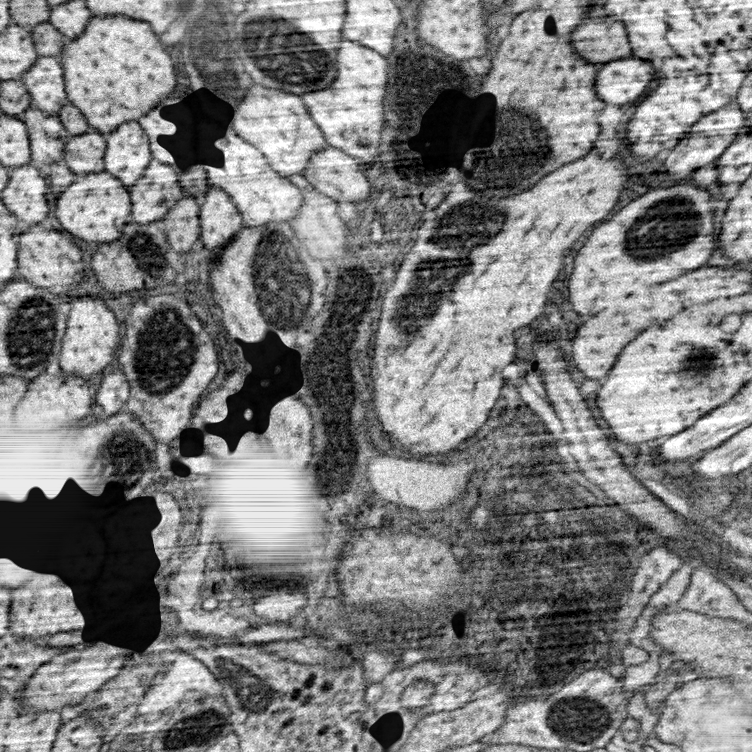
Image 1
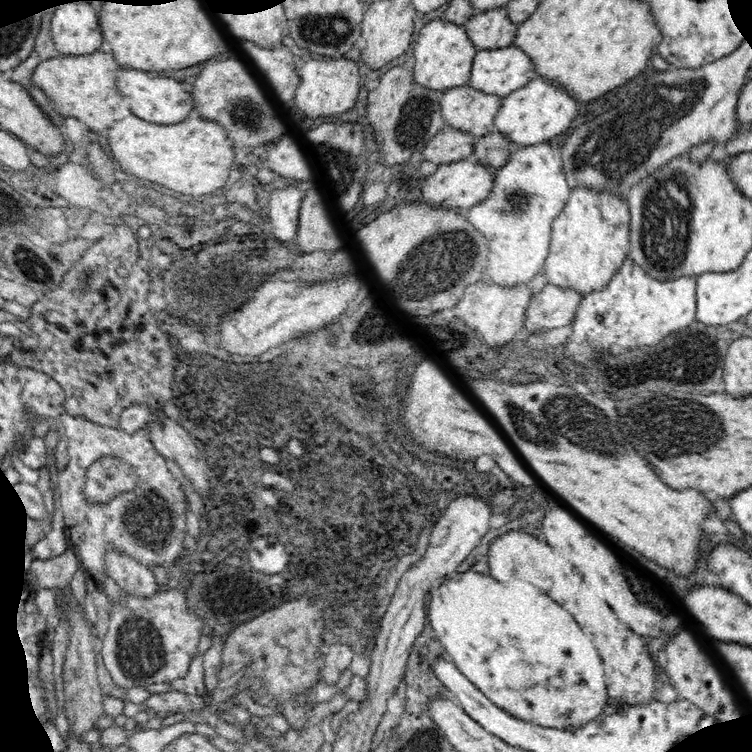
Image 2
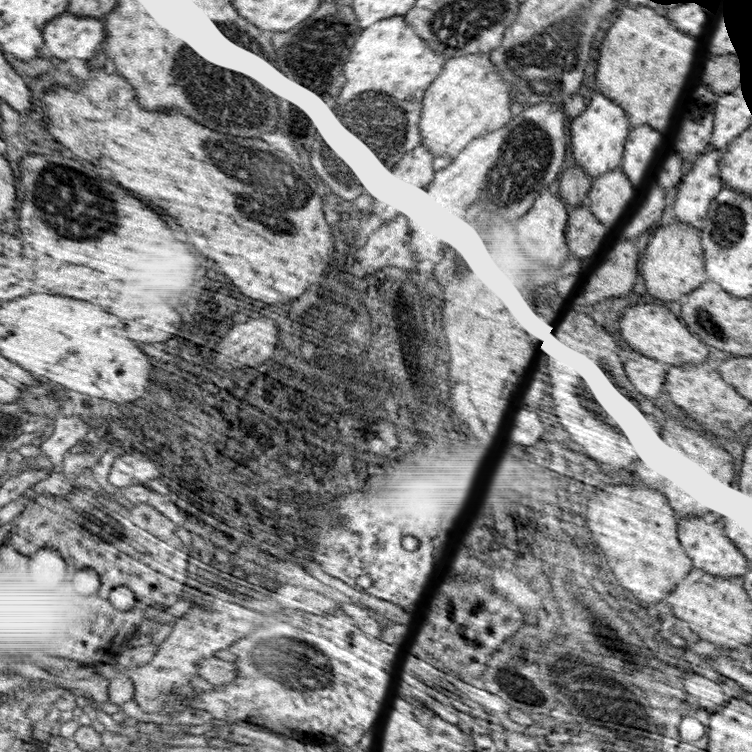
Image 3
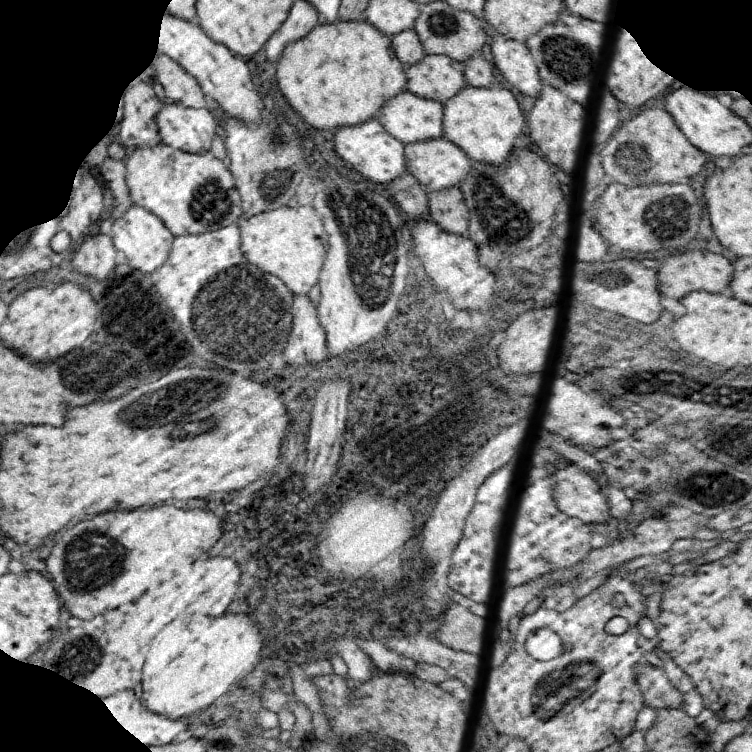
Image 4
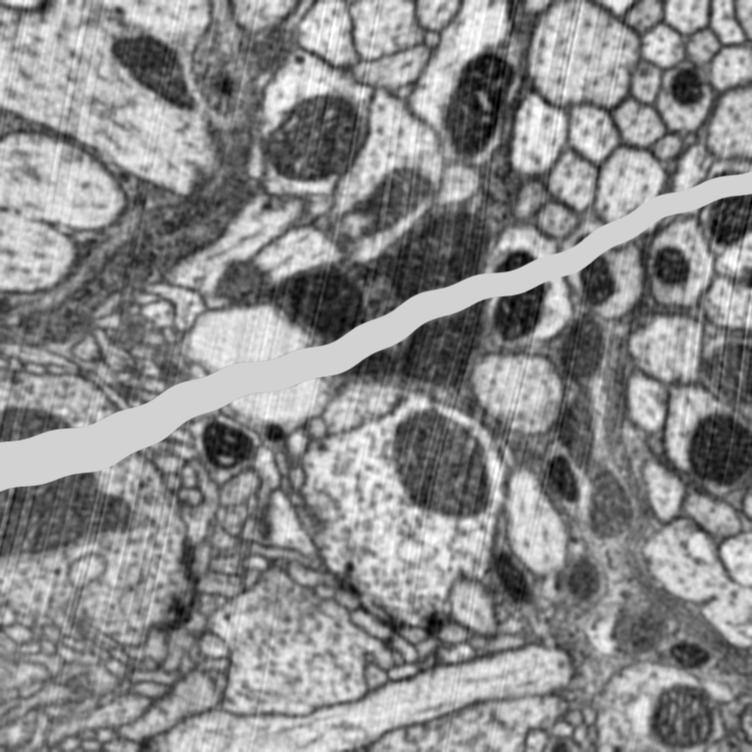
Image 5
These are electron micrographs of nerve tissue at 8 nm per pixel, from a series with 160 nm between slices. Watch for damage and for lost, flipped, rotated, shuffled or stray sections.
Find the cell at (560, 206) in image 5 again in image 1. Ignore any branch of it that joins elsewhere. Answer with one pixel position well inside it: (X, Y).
(180, 225)

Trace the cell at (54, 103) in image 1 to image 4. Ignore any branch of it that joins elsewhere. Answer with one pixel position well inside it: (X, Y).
(392, 12)

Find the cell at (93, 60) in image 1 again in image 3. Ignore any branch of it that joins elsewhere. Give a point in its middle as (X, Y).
(658, 75)

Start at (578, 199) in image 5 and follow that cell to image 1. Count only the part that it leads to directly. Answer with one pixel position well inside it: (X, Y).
(151, 197)

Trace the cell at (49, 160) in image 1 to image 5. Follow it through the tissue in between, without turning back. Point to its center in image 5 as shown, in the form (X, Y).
(684, 102)

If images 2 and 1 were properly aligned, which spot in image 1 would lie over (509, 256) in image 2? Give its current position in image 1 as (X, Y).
(295, 221)

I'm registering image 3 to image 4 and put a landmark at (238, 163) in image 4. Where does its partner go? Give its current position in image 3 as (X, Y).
(509, 34)

